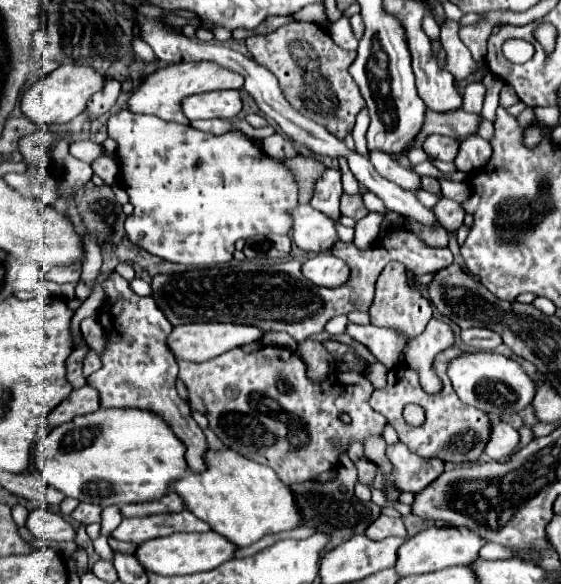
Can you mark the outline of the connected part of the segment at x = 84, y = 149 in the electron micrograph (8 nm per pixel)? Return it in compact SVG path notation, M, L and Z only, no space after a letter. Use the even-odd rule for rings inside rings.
M89 139L78 140L71 144L71 155L85 163L93 163L93 159L97 159L101 153L103 153L101 145L97 145Z

